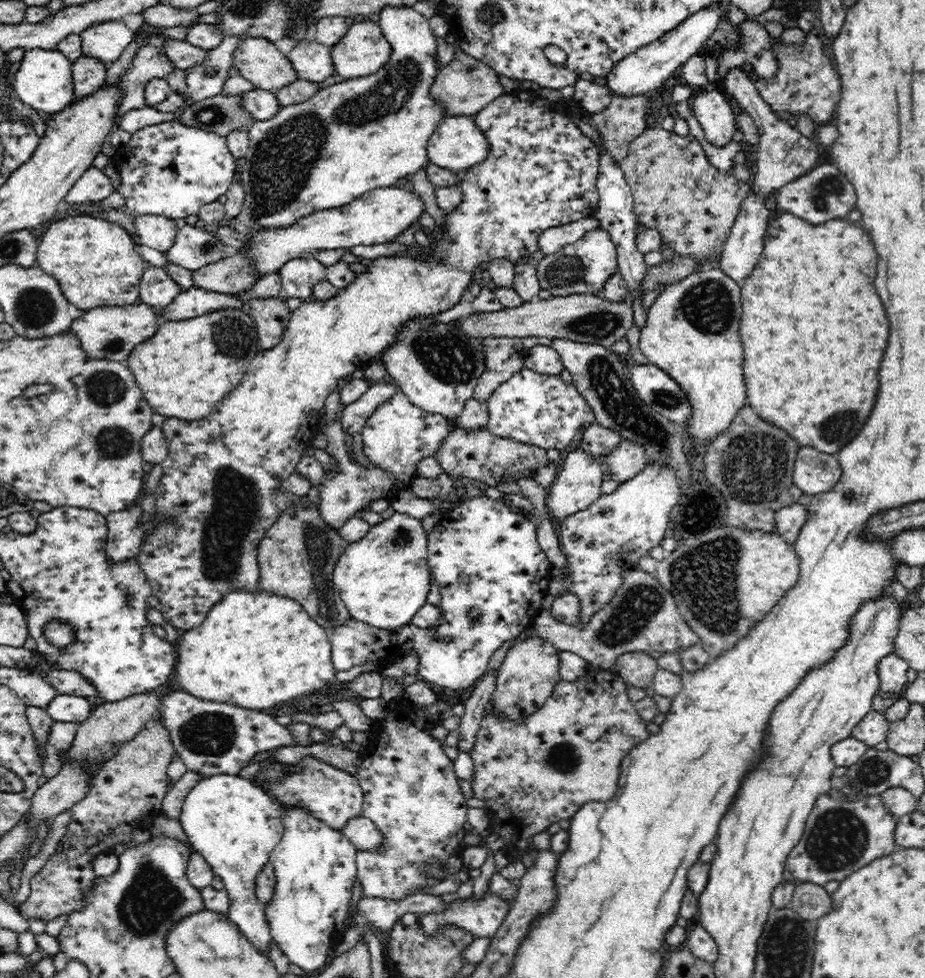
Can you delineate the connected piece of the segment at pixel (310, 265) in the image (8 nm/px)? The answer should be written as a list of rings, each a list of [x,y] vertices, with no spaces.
[[[313,257],[296,258],[286,262],[278,270],[282,279],[279,297],[286,300],[298,298],[302,302],[311,300],[313,289],[318,282],[325,280],[327,267]]]

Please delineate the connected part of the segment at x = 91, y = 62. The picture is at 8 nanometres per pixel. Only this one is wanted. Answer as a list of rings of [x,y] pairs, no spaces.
[[[81,55],[72,63],[72,81],[74,81],[74,101],[91,95],[105,81],[108,64],[92,57]]]

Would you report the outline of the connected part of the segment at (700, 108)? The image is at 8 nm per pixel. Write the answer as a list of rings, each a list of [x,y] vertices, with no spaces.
[[[716,86],[704,90],[693,99],[692,114],[700,123],[703,130],[703,137],[715,148],[723,150],[723,147],[732,143],[732,136],[736,132],[736,116],[732,107],[731,97]]]

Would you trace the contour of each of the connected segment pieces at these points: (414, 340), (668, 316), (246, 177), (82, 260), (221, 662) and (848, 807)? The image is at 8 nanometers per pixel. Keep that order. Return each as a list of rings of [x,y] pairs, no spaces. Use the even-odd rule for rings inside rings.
[[[422,315],[406,321],[397,332],[394,342],[389,344],[378,356],[386,369],[387,376],[398,384],[412,404],[428,413],[442,415],[454,420],[461,415],[464,404],[472,400],[481,372],[486,369],[486,352],[479,339],[470,337],[462,331],[460,325],[434,323],[435,315]]]
[[[716,265],[686,276],[656,298],[647,310],[639,347],[649,363],[670,375],[690,399],[692,416],[684,422],[692,438],[711,441],[747,405],[739,324],[741,286]]]
[[[384,7],[378,13],[378,16],[380,17],[378,24],[382,29],[382,33],[384,33],[386,40],[392,47],[392,54],[387,60],[387,63],[382,65],[382,68],[379,68],[374,74],[368,75],[367,77],[359,76],[355,79],[346,79],[343,82],[320,89],[308,100],[282,107],[278,111],[278,114],[270,120],[254,120],[250,124],[246,130],[249,134],[249,149],[239,164],[239,173],[241,176],[239,183],[243,186],[245,192],[244,202],[240,213],[233,217],[230,222],[226,220],[223,224],[230,226],[232,230],[245,233],[260,231],[261,229],[289,228],[290,225],[294,225],[296,221],[301,220],[302,216],[308,216],[312,212],[340,208],[340,206],[350,204],[350,202],[356,200],[359,196],[364,195],[365,192],[370,192],[377,188],[392,187],[400,178],[410,178],[420,167],[428,164],[428,139],[437,129],[441,120],[450,116],[450,114],[445,114],[443,104],[438,104],[437,100],[434,100],[433,96],[429,95],[429,90],[433,85],[435,76],[442,68],[441,64],[437,64],[437,37],[434,36],[430,20],[426,19],[419,12],[416,12],[413,7]]]
[[[82,214],[58,220],[42,234],[37,267],[60,282],[64,296],[80,310],[126,306],[138,300],[140,278],[146,263],[136,252],[137,241],[129,231],[100,216]]]
[[[259,589],[257,592],[228,592],[208,611],[199,627],[184,631],[175,643],[177,663],[174,680],[178,688],[212,703],[229,703],[258,711],[282,705],[327,686],[336,676],[332,663],[331,642],[327,631],[316,624],[296,600]]]
[[[849,783],[838,796],[821,794],[805,820],[805,832],[790,852],[786,861],[788,870],[798,882],[824,886],[830,880],[842,882],[859,868],[888,856],[896,849],[894,829],[897,818],[882,802],[881,795],[865,796]]]

